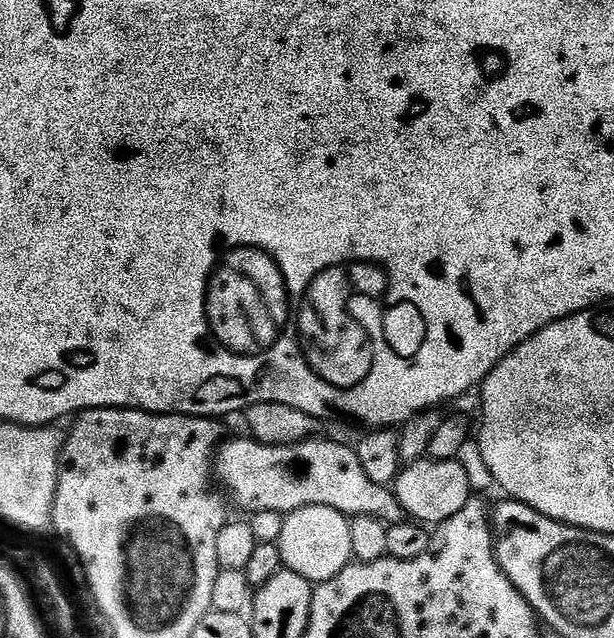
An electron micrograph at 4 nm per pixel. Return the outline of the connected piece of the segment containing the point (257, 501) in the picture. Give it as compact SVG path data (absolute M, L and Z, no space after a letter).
M249 436L234 438L231 442L223 441L216 455L217 481L226 485L225 493L229 501L246 510L247 515L256 512L280 512L287 515L300 508L323 506L336 508L336 512L345 514L349 519L372 516L387 524L403 521L404 511L396 500L393 489L390 486L372 484L372 480L368 480L364 468L360 465L357 449L353 445L345 446L342 442L333 442L330 438L322 437L306 438L303 442L287 446L269 446Z

